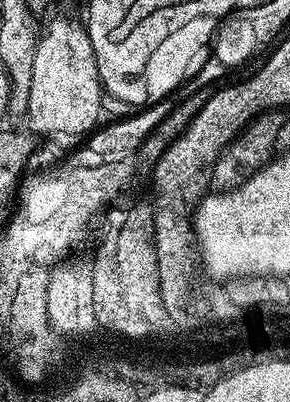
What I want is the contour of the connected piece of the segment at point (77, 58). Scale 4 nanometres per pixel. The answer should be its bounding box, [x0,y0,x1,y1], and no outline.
[26,16,105,141]

